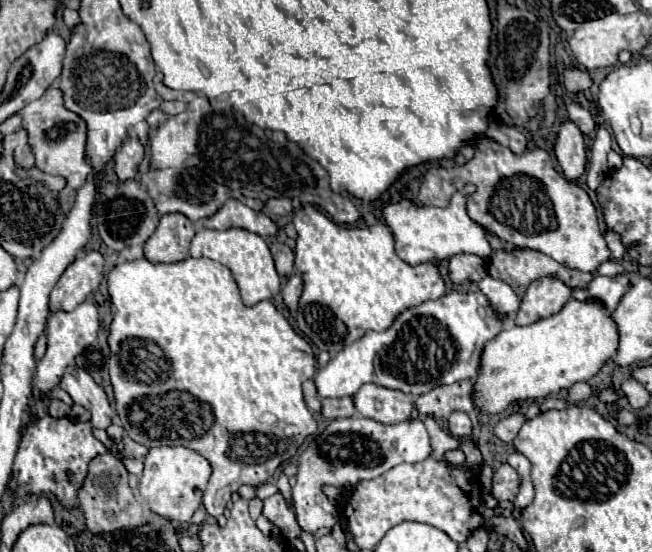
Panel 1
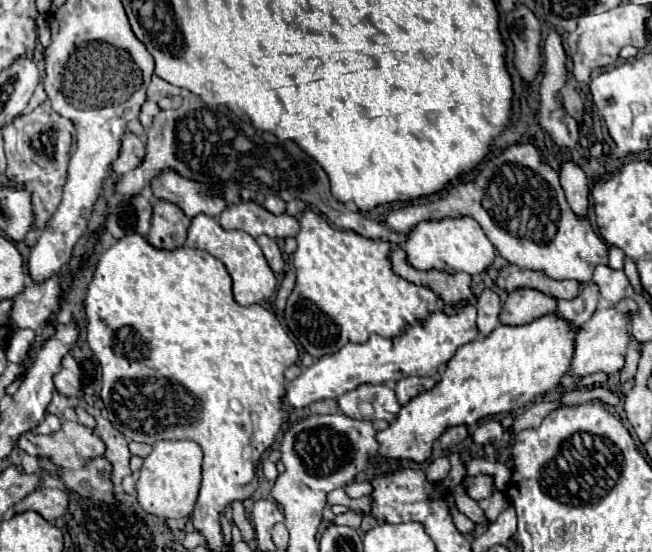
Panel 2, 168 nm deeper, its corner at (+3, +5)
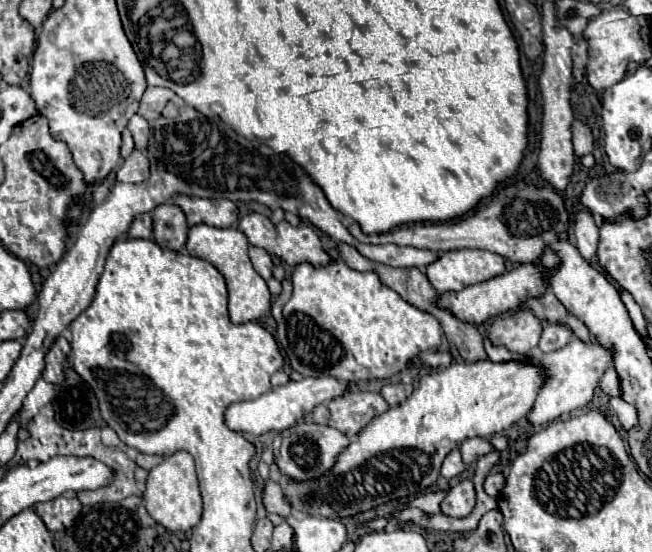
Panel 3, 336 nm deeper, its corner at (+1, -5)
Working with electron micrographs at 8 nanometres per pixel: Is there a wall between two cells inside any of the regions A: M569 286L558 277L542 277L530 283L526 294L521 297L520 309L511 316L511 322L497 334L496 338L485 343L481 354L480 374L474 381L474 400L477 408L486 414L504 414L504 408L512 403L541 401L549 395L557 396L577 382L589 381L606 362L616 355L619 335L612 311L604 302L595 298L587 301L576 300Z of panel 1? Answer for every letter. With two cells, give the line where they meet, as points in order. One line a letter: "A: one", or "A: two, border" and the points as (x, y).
A: two, border (573, 297), (556, 313), (538, 319), (528, 325), (519, 325), (511, 322)

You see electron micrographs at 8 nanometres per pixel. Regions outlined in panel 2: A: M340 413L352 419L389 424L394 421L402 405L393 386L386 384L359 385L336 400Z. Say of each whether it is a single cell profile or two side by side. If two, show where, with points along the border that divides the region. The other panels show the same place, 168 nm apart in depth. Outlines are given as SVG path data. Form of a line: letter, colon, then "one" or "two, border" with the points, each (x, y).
A: one

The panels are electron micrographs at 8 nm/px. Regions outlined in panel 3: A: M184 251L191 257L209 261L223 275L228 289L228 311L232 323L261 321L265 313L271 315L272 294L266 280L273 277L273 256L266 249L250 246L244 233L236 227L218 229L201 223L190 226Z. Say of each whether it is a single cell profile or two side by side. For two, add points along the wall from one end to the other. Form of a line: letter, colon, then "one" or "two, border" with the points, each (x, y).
A: two, border (249, 245), (247, 252), (250, 262), (253, 268), (265, 280)

